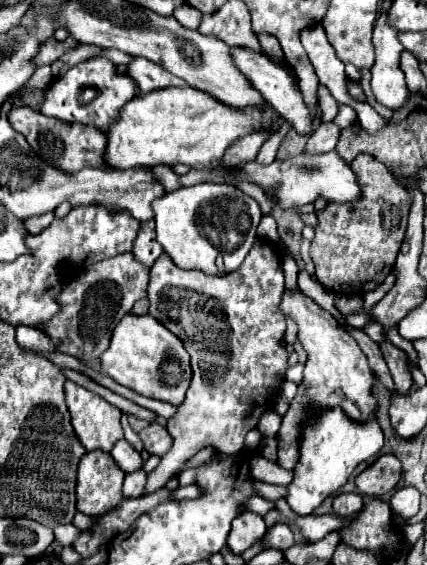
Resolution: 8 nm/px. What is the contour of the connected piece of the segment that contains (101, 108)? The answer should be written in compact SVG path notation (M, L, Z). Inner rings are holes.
M98 56L74 66L72 70L68 70L68 74L58 76L48 90L40 112L46 116L60 118L64 122L80 122L106 130L110 124L120 120L120 110L132 98L134 80L130 76L120 76L110 60Z

